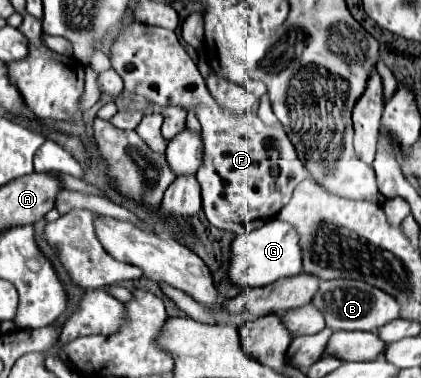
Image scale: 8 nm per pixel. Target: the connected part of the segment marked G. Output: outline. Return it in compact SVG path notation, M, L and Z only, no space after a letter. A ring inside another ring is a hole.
M270 219L268 225L240 235L232 241L228 277L238 287L264 287L282 277L294 277L302 271L302 251L298 249L298 235L290 225Z

